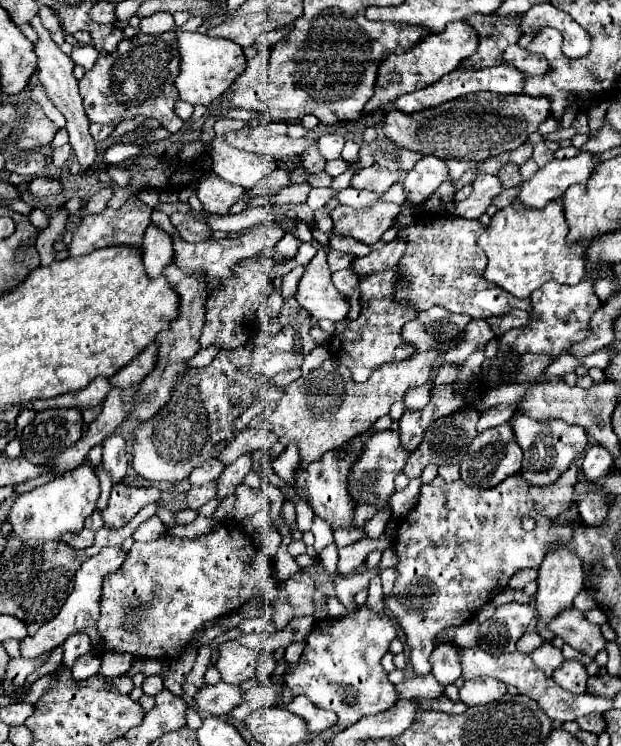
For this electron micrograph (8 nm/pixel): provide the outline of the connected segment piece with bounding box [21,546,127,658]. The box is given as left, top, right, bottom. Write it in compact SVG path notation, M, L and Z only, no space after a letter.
M105 546L101 548L99 554L95 554L93 558L89 558L87 562L81 564L81 568L77 570L75 574L75 588L73 592L69 594L67 602L63 604L61 612L51 620L47 622L43 628L39 628L39 632L33 636L27 636L25 640L21 640L21 656L23 658L31 658L31 656L39 656L47 650L53 650L57 646L61 646L71 634L77 634L77 632L85 632L93 644L97 644L97 628L95 628L95 622L99 618L99 598L101 598L101 582L107 574L115 572L121 568L121 564L125 562L127 558L127 552L117 548L117 546Z

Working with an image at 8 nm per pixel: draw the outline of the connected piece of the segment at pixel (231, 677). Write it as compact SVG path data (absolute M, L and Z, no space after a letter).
M227 640L219 646L219 660L217 670L221 672L223 682L241 684L251 680L257 674L259 664L259 650L247 648L237 640Z

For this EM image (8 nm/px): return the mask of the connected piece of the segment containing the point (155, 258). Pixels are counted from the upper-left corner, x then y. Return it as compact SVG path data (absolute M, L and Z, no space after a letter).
M151 224L145 232L143 240L143 264L149 278L161 276L163 268L169 266L173 260L173 242L167 232L159 230L155 224Z

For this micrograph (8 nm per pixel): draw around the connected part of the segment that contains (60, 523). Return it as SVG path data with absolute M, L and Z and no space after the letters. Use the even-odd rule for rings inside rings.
M79 466L65 476L47 482L31 492L21 494L7 516L7 522L13 528L13 534L19 536L21 542L37 540L37 542L57 542L63 534L79 532L83 528L85 518L97 508L99 498L99 478L95 476L93 466Z

